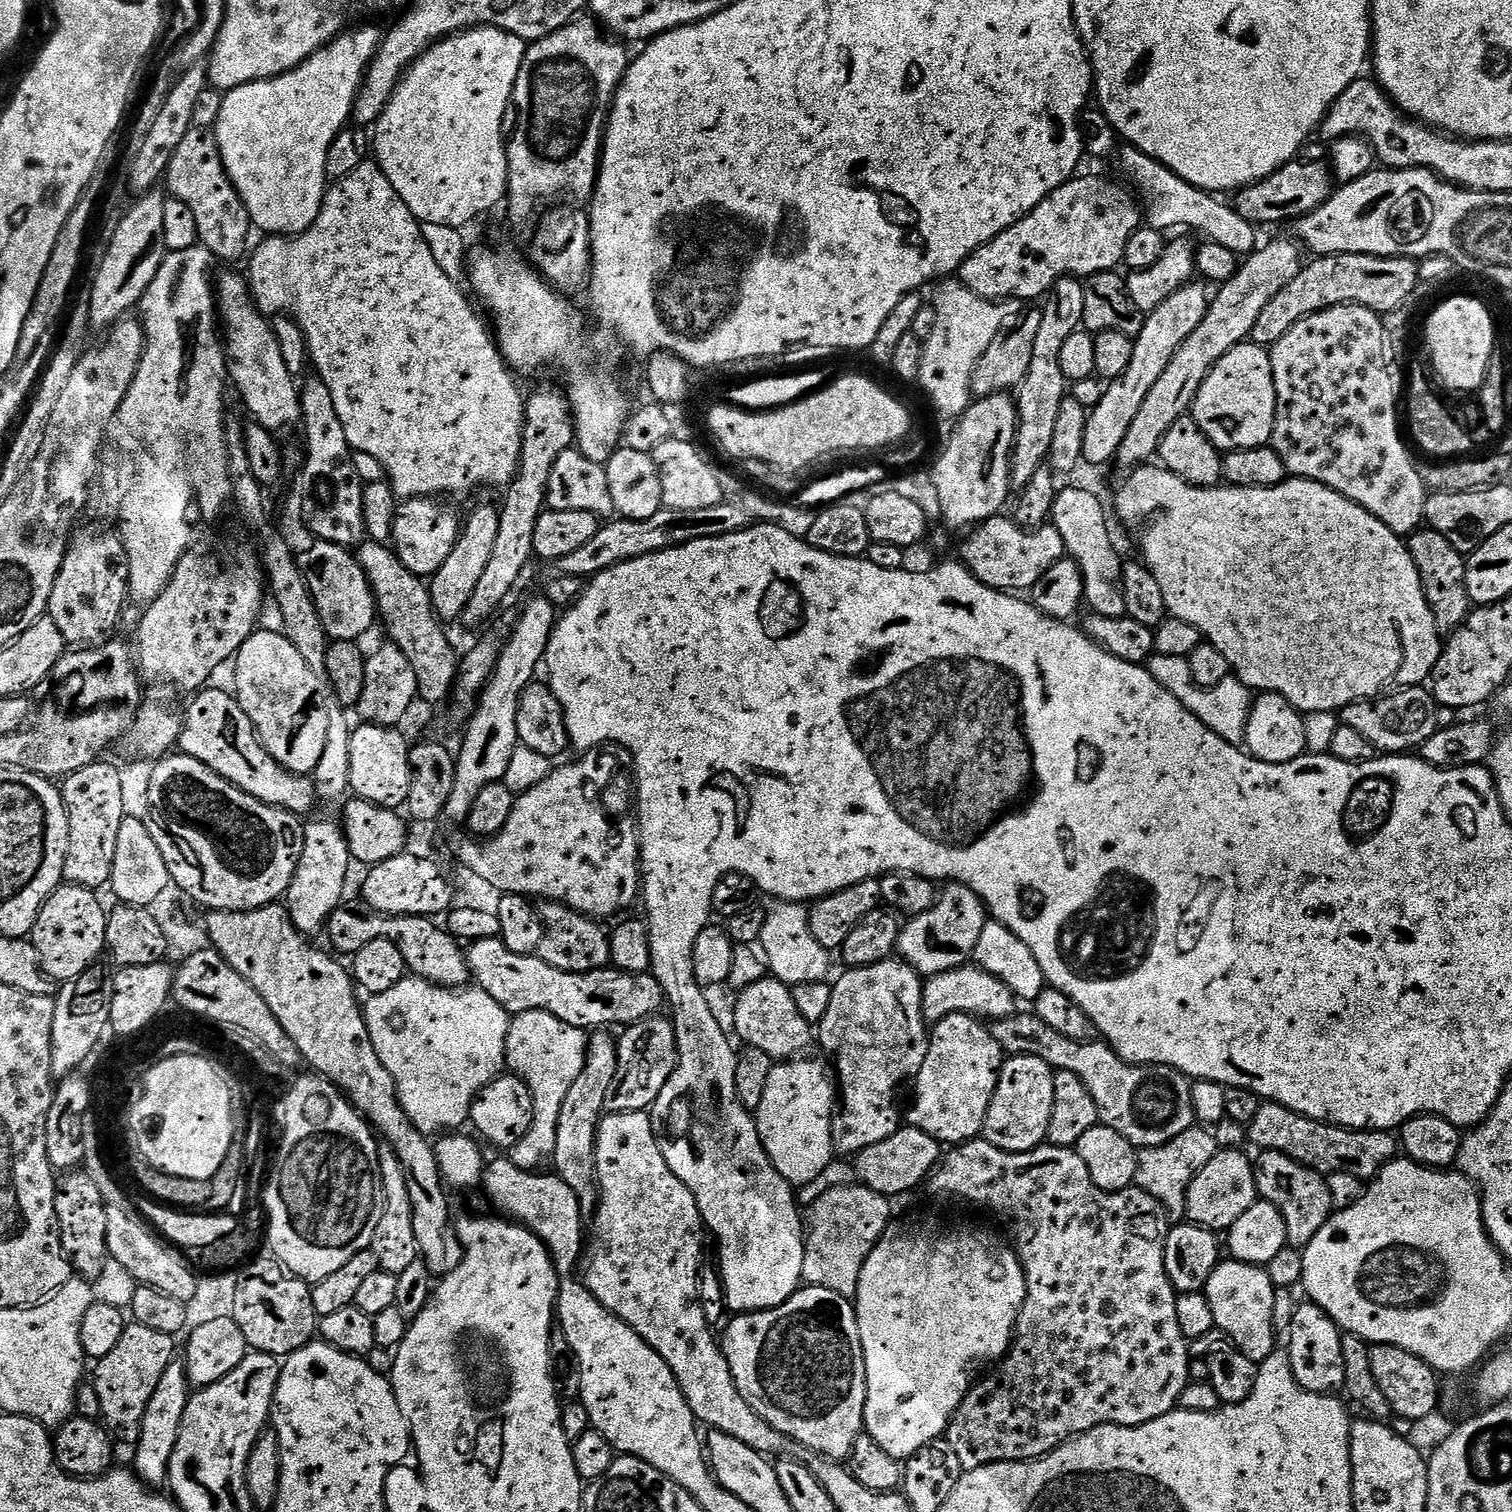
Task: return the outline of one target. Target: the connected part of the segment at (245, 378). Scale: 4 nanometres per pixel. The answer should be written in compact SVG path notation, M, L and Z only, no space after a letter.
M228 272L218 280L218 316L222 321L222 340L226 345L226 359L230 384L236 387L242 403L255 423L273 434L280 434L291 424L299 425L300 388L286 368L271 323L256 307L250 285L243 275Z

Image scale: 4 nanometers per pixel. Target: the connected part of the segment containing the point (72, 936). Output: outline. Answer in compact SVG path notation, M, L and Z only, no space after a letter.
M65 883L46 901L30 933L32 945L38 950L42 970L57 982L77 980L87 968L93 967L106 949L108 912L91 888Z

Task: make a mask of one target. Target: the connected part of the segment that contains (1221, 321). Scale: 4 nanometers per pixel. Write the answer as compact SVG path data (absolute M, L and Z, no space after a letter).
M1272 240L1261 252L1256 252L1248 261L1241 263L1232 275L1232 279L1219 285L1220 293L1211 297L1206 318L1202 318L1202 326L1186 338L1186 342L1170 358L1170 366L1162 370L1162 378L1154 382L1150 394L1146 394L1146 402L1138 409L1134 422L1130 422L1130 430L1126 430L1126 438L1122 438L1122 446L1118 450L1115 463L1121 464L1124 470L1131 470L1147 465L1148 460L1157 455L1163 436L1167 434L1179 419L1187 417L1192 410L1192 403L1202 386L1202 382L1227 352L1234 346L1245 343L1254 330L1254 322L1270 300L1294 278L1298 278L1302 267L1299 243L1288 240Z

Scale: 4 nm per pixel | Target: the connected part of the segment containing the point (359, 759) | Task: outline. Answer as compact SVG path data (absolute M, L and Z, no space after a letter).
M361 723L351 729L350 736L350 776L349 786L355 799L365 800L379 808L391 808L400 810L408 803L410 794L410 762L408 761L408 749L410 740L400 733L399 727L384 727L369 723Z

